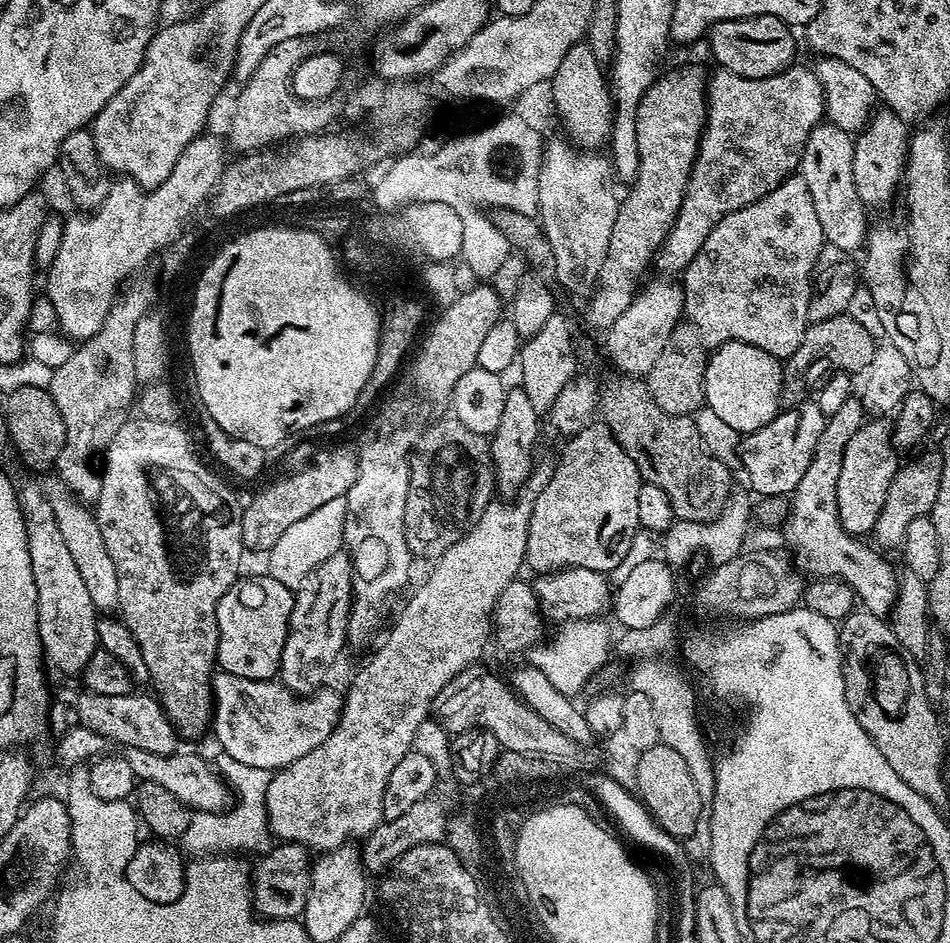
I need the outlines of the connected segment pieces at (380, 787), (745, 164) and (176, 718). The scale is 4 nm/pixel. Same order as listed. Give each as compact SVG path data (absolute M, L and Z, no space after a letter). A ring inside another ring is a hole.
M533 467L530 478L524 483L524 487L516 493L515 497L503 502L501 499L493 499L486 506L486 510L482 514L482 518L478 518L478 522L468 529L468 533L462 538L458 538L458 542L454 542L454 546L450 546L450 550L446 550L441 556L437 556L432 568L428 572L428 577L420 584L420 589L409 598L404 604L404 609L396 616L396 621L387 629L388 637L384 641L379 641L380 649L365 662L360 668L360 673L352 680L352 685L348 688L348 694L343 697L343 708L341 710L340 721L332 734L320 746L311 750L308 754L298 758L296 762L280 769L271 777L268 790L265 794L265 808L268 815L269 833L277 841L290 842L300 844L302 847L311 850L316 854L332 852L336 848L341 848L344 844L363 841L375 828L380 824L384 815L384 791L386 790L386 782L390 782L390 773L394 770L394 766L398 766L398 762L402 762L402 758L406 758L408 752L413 751L415 735L418 728L422 726L424 720L429 719L430 713L433 711L438 694L446 685L466 668L473 667L477 663L476 660L484 652L484 647L490 644L494 636L492 626L492 611L496 608L498 602L498 594L502 594L502 590L506 590L506 586L510 586L510 582L517 579L521 575L520 567L525 567L526 561L526 540L530 534L530 516L534 510L534 502L538 498L538 494L542 494L542 490L546 486L546 482L550 482L552 477L552 468Z
M793 66L770 78L742 78L733 72L716 70L707 81L706 99L708 118L704 122L696 161L690 170L686 194L682 198L678 218L654 261L655 267L660 267L664 274L683 273L706 242L710 230L714 230L726 214L758 202L774 191L786 177L793 175L800 167L800 156L804 153L810 130L825 119L824 91L811 67Z
M129 418L125 422L122 428L118 430L118 434L110 439L108 448L102 453L102 471L99 473L101 490L94 503L94 513L97 524L101 528L106 550L109 551L111 561L114 562L114 570L117 571L118 612L123 619L124 625L134 634L134 638L142 650L142 659L146 661L151 691L156 699L159 700L160 705L164 707L164 713L168 716L177 733L183 739L185 736L188 740L196 740L204 731L207 733L210 725L213 723L212 679L214 669L217 667L216 655L218 654L218 614L216 611L218 610L218 602L222 602L222 594L226 594L226 590L230 590L235 586L238 577L241 575L240 559L246 555L242 528L244 510L242 500L239 500L192 453L192 444L188 441L187 434L178 425L179 423L170 420L158 420L155 418ZM188 516L208 516L208 556L204 556L204 560L208 560L208 568L204 568L204 572L200 572L200 568L192 568L192 560L168 560L168 556L164 556L164 532L160 532L160 528L168 528L168 524L172 524L172 520L188 520Z

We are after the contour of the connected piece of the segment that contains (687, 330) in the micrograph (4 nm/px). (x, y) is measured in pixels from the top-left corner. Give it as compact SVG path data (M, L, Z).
M681 322L674 326L670 334L670 342L658 354L654 366L650 366L646 383L654 402L666 410L666 414L675 416L692 416L704 403L704 375L708 365L709 349L704 347L698 330L692 324Z

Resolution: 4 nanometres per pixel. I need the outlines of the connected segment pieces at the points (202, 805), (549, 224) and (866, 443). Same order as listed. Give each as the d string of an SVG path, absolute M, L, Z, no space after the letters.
M122 746L120 754L126 759L139 781L155 782L158 786L165 787L170 794L182 801L184 805L199 812L222 812L230 805L231 789L227 781L217 772L216 768L196 754L183 752L183 750L171 755L152 754L148 750L137 747Z
M549 139L544 146L544 161L540 164L538 174L538 206L540 207L538 221L554 254L555 283L560 283L566 291L573 292L576 296L588 298L596 291L602 262L606 262L606 250L610 250L610 234L614 226L614 218L618 218L620 200L612 189L614 173L611 159L599 151L577 148L567 139L559 139L552 141Z
M869 419L854 434L854 438L850 438L850 442L846 442L846 454L842 458L842 474L838 474L838 486L836 487L836 489L838 490L838 518L842 522L842 526L848 532L848 534L857 538L867 537L869 533L873 531L875 523L878 522L878 514L882 510L882 502L886 502L886 490L890 490L890 482L894 478L894 474L896 473L898 467L898 459L896 460L896 457L898 457L898 452L896 448L893 447L892 428L889 427L887 423L886 425L884 425L880 420L883 419Z

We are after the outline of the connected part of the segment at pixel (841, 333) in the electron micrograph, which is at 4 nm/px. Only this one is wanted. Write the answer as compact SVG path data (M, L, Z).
M847 314L826 318L817 324L809 323L804 329L802 346L798 346L798 350L794 350L794 354L790 354L788 359L783 361L781 405L784 408L798 406L823 387L836 373L853 374L869 366L877 343L877 337L872 336L870 330L865 330Z

